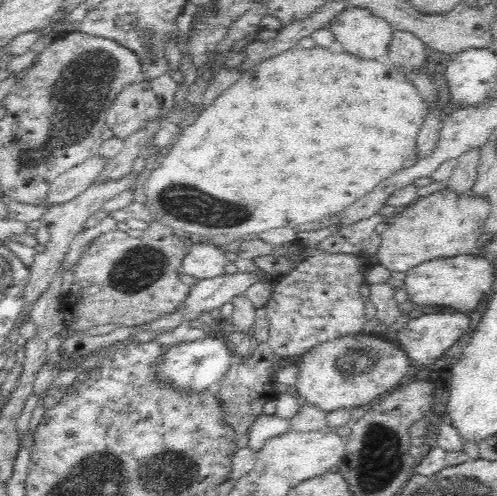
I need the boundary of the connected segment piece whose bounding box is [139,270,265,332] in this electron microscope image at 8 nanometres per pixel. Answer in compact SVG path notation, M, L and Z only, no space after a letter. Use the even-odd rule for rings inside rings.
M264 271L237 272L235 274L222 273L220 276L199 280L190 287L184 304L172 315L160 318L149 324L139 325L145 331L173 330L182 322L194 321L204 312L221 309L225 302L235 296L242 295L249 286L262 280Z

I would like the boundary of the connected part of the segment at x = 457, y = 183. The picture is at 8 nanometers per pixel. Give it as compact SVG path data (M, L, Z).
M480 147L468 149L457 158L457 165L447 183L448 190L459 194L470 193L478 177Z

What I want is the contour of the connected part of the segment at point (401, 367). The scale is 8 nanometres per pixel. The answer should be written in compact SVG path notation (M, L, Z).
M346 335L317 344L297 363L297 382L292 388L301 403L316 405L329 413L336 409L366 408L397 385L408 374L411 362L394 337Z

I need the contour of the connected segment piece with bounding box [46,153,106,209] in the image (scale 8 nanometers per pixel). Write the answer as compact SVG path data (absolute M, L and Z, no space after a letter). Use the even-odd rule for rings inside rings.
M98 153L96 156L88 157L88 160L84 160L75 168L57 174L50 184L50 192L46 198L48 209L75 200L83 194L100 176L105 164L103 156Z

